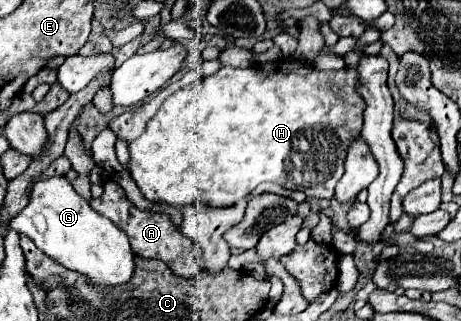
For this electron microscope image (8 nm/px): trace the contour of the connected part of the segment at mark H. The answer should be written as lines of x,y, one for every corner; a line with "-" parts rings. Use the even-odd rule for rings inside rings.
293,57
273,61
273,63
255,63
253,67
247,67
247,69
223,66
215,75
201,77
193,85
183,87
165,99
165,103
159,107
157,115
149,121
145,133
129,143
127,169
129,169
131,177
135,179
137,187
141,189
141,193
149,201
155,201
155,203
161,201
161,203
167,203
173,207
183,207
183,205
191,205
191,203
205,203
207,207
231,207
237,201
241,201
245,195
249,195
259,183
265,183
265,181
279,183
281,187
291,189
291,191
303,191
307,197
331,199
335,195
335,185
343,175
343,161
347,157
351,139
355,139
355,135
359,135
359,131
361,131
363,111
365,111
365,101
357,95
357,71
351,67
343,67
339,71
319,71
313,65
297,61

